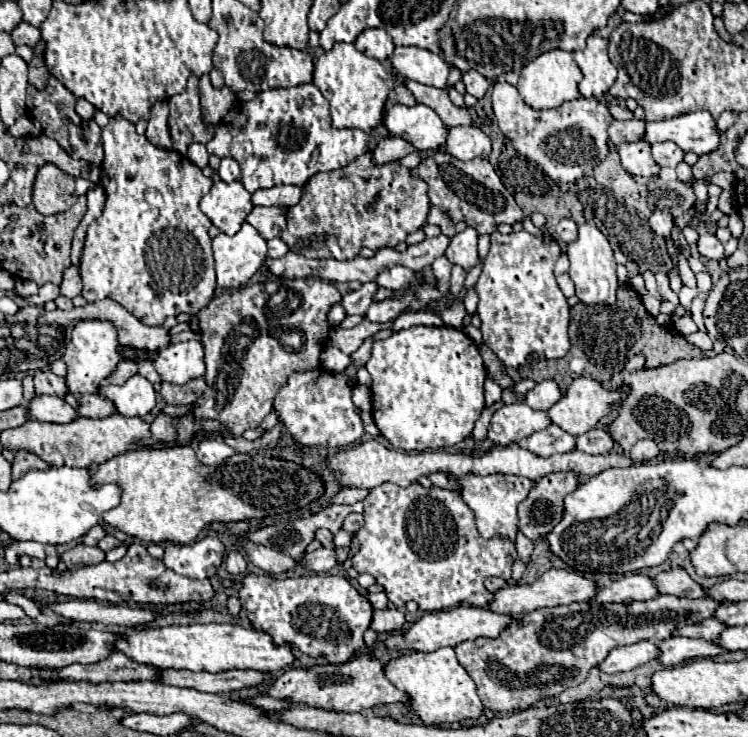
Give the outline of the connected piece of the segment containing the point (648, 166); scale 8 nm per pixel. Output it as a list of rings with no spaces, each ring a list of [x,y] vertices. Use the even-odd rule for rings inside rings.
[[[644,140],[632,142],[632,144],[620,144],[618,154],[620,154],[622,166],[624,166],[632,176],[650,178],[650,176],[656,176],[656,174],[660,172],[660,166],[652,160],[650,144],[644,142]]]

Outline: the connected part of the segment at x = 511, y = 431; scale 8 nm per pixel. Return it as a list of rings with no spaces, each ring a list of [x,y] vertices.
[[[522,402],[508,404],[494,412],[488,428],[488,440],[500,446],[510,446],[534,432],[548,428],[550,424],[552,420],[548,418],[548,412],[532,410]]]

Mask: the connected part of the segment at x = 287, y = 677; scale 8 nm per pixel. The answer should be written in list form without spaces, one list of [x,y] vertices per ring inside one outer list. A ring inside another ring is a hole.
[[[372,628],[366,630],[364,634],[366,642],[366,652],[346,664],[326,664],[326,666],[314,666],[310,670],[302,668],[292,668],[284,672],[280,678],[276,678],[266,694],[276,696],[276,698],[290,698],[296,700],[296,704],[306,704],[314,708],[324,708],[324,710],[334,710],[334,712],[362,712],[364,708],[374,708],[380,704],[390,704],[390,702],[408,702],[408,694],[398,690],[384,674],[382,664],[374,660],[372,646],[376,642],[376,632]]]

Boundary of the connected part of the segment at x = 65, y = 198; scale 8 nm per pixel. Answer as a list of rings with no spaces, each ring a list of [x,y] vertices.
[[[44,164],[38,168],[34,180],[32,202],[40,214],[58,214],[68,210],[76,198],[86,194],[92,186],[94,184],[90,180],[68,176],[54,164]]]

